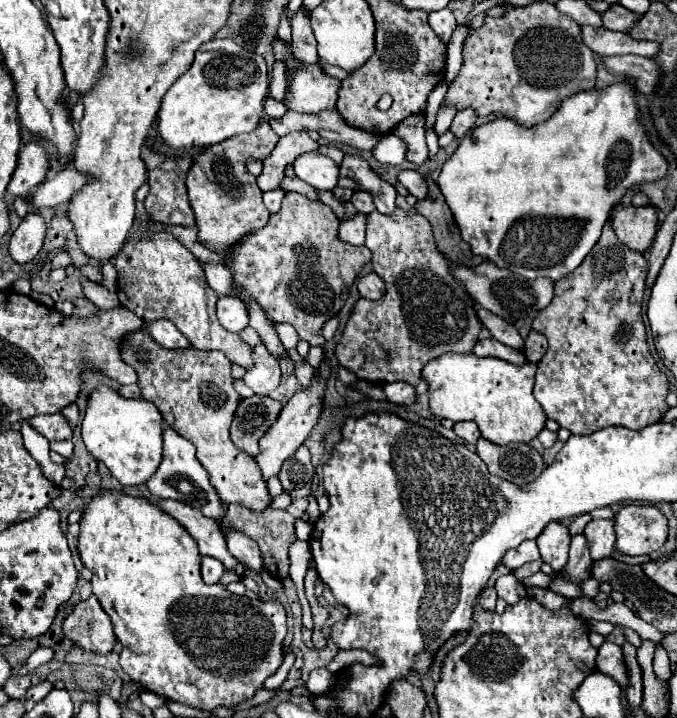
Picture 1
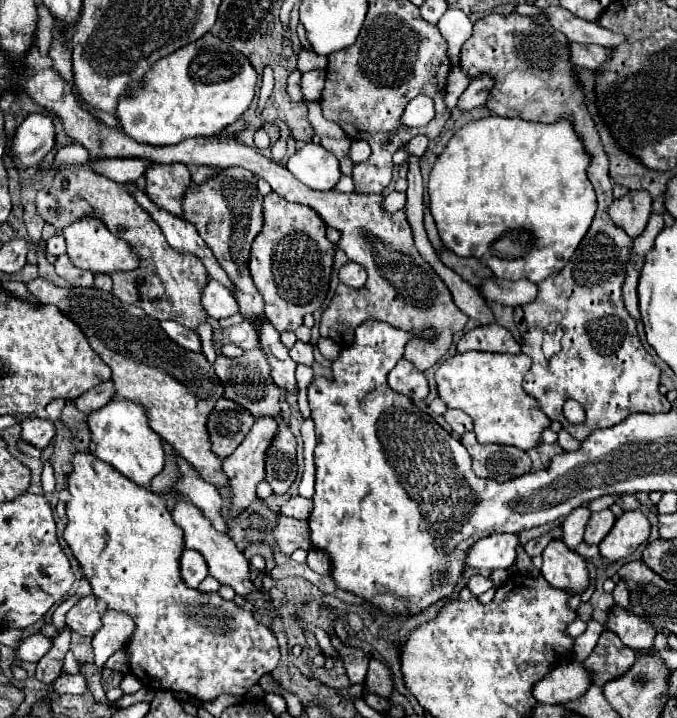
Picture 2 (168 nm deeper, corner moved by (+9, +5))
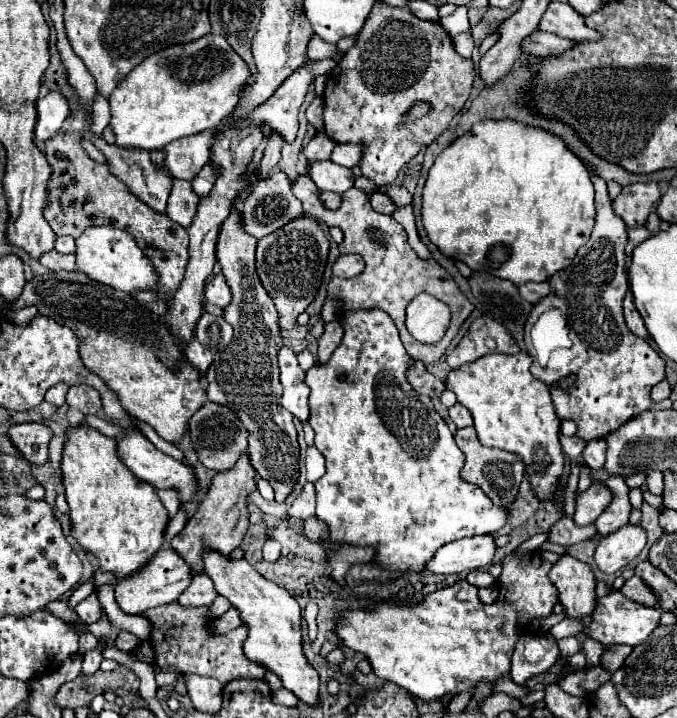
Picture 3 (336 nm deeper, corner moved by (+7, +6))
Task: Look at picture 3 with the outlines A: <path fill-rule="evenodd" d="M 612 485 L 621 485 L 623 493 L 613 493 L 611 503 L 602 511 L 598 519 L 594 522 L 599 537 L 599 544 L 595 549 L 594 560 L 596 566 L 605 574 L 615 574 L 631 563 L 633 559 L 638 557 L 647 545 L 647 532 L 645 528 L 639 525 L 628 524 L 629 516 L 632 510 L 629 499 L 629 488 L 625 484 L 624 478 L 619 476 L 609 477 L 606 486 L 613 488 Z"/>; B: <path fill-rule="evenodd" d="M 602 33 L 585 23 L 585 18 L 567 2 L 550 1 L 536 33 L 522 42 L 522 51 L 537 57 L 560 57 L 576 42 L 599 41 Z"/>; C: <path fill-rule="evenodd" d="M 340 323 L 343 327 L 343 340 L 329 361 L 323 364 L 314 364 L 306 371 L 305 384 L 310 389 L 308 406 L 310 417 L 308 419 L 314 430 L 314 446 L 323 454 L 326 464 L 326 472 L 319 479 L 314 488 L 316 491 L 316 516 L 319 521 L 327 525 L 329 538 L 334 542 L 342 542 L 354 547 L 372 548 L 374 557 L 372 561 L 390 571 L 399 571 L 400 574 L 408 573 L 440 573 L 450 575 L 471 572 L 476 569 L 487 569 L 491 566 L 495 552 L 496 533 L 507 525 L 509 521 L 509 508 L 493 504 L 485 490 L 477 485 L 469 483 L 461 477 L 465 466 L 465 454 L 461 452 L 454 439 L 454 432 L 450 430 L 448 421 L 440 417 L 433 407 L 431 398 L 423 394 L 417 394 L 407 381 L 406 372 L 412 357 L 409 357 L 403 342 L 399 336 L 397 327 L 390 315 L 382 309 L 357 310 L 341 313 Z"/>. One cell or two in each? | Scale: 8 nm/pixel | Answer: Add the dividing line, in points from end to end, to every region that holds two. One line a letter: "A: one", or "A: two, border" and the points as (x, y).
A: two, border (628, 524), (624, 524), (599, 538)
B: two, border (538, 30), (553, 32), (558, 36), (575, 42)
C: two, border (494, 535), (492, 533), (476, 534), (446, 542), (424, 567), (425, 571)

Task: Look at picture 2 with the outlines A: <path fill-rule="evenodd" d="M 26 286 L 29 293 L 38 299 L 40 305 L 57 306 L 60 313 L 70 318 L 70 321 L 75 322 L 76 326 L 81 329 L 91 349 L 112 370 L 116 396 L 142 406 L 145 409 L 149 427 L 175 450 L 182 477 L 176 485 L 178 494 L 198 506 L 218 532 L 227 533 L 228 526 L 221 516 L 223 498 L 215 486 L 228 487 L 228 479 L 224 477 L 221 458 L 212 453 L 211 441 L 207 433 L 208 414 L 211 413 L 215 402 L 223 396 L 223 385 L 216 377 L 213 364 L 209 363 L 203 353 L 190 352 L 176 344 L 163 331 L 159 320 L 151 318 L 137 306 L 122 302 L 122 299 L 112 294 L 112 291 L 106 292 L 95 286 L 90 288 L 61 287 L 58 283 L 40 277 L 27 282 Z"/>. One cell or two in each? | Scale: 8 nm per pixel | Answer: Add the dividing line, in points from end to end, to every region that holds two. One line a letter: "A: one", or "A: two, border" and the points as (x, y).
A: two, border (176, 454), (190, 463), (205, 481), (215, 485)

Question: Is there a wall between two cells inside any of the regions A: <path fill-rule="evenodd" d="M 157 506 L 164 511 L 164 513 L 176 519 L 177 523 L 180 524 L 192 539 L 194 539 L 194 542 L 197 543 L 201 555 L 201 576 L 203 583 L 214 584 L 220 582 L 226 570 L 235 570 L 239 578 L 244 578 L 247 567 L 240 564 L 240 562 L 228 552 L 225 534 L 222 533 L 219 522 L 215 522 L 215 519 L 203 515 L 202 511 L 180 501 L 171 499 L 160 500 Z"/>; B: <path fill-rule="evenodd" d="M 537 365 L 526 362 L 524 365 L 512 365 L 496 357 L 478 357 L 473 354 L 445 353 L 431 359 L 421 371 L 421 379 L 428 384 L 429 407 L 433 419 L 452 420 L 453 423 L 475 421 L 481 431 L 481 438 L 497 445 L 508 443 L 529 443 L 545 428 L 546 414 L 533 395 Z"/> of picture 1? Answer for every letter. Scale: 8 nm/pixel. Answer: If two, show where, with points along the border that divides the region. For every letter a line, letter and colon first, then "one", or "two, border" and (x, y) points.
A: two, border (201, 556), (209, 555), (216, 558), (227, 569)
B: one

